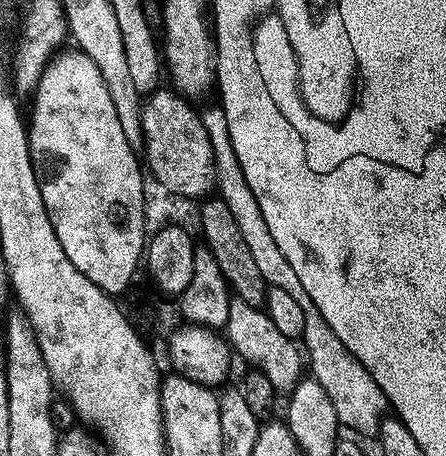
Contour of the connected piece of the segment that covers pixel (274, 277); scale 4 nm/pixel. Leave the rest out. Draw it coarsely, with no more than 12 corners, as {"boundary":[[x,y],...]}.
{"boundary":[[219,110],[203,112],[215,190],[268,287],[302,305],[302,351],[340,425],[375,436],[382,389],[334,337],[234,157]]}

